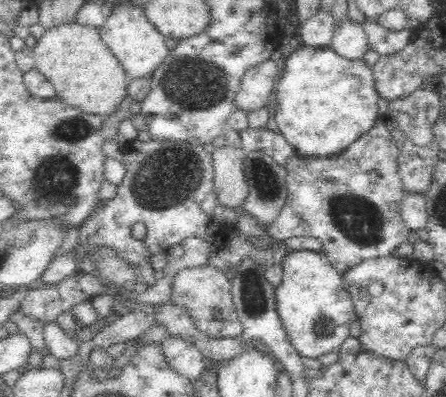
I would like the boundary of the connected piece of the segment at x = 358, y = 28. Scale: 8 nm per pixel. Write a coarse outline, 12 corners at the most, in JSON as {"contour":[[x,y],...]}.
{"contour":[[337,24],[330,49],[361,62],[369,51],[361,24]]}

